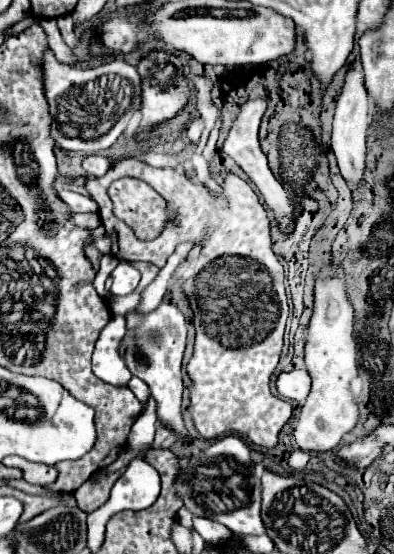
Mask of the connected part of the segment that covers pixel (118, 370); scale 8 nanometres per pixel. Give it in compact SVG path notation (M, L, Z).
M114 315L112 321L102 329L102 333L96 341L96 349L92 355L92 369L106 383L128 385L128 381L132 377L126 369L124 359L118 353L124 333L126 333L124 317Z

